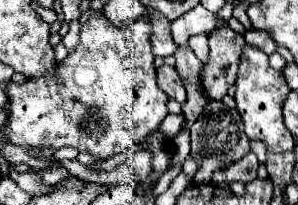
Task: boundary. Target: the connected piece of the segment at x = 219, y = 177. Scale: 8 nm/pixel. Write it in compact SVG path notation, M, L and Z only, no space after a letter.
M250 151L246 157L242 157L240 161L234 161L230 163L228 167L216 171L212 175L212 181L222 185L222 183L230 183L230 181L240 181L240 183L246 183L246 181L252 181L256 179L258 175L258 157Z

